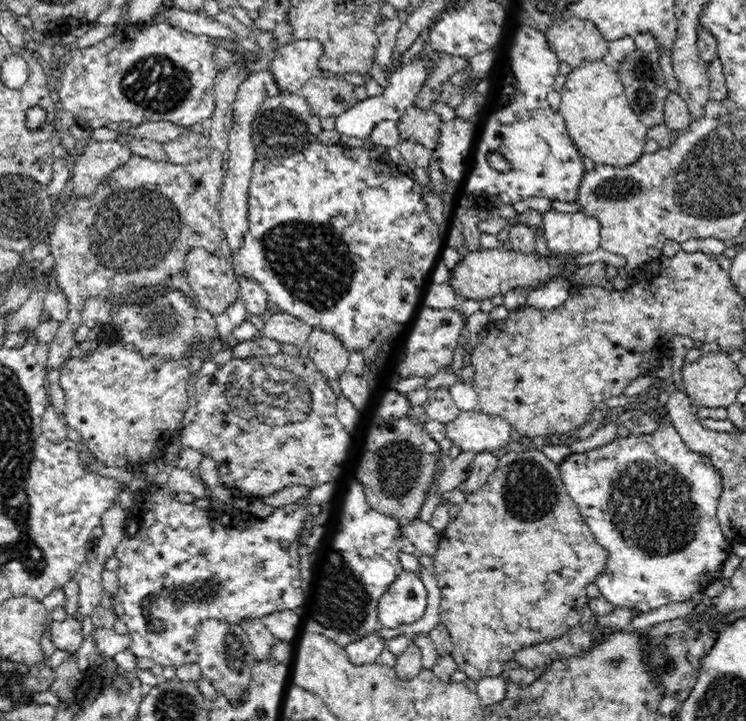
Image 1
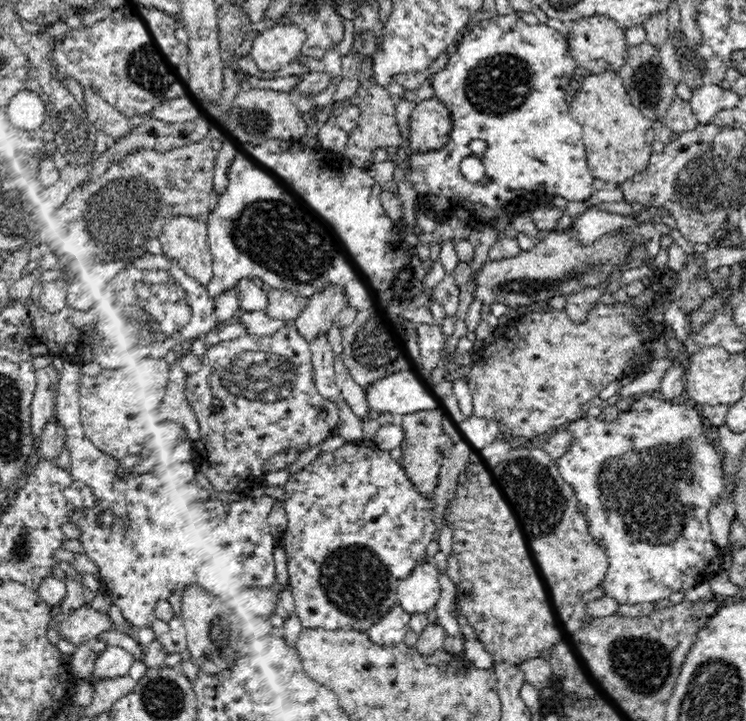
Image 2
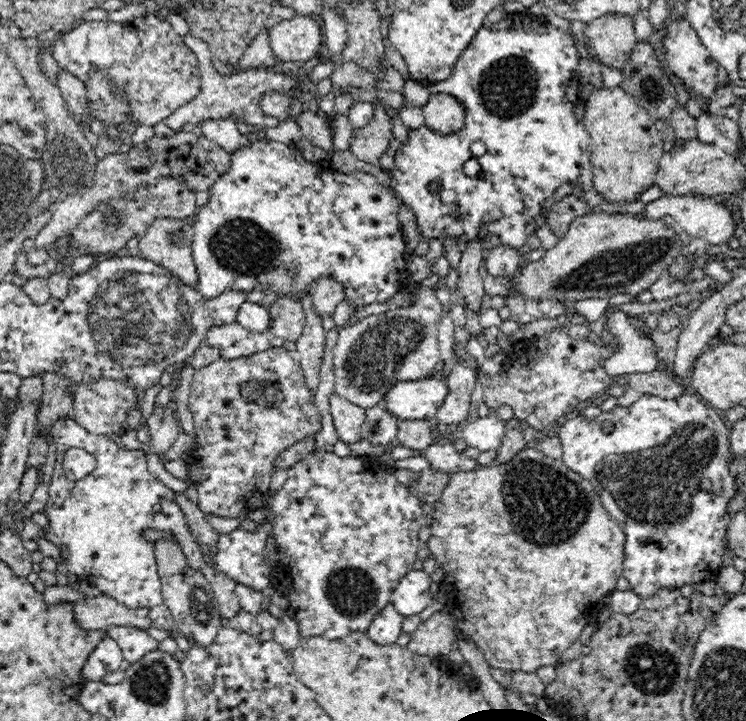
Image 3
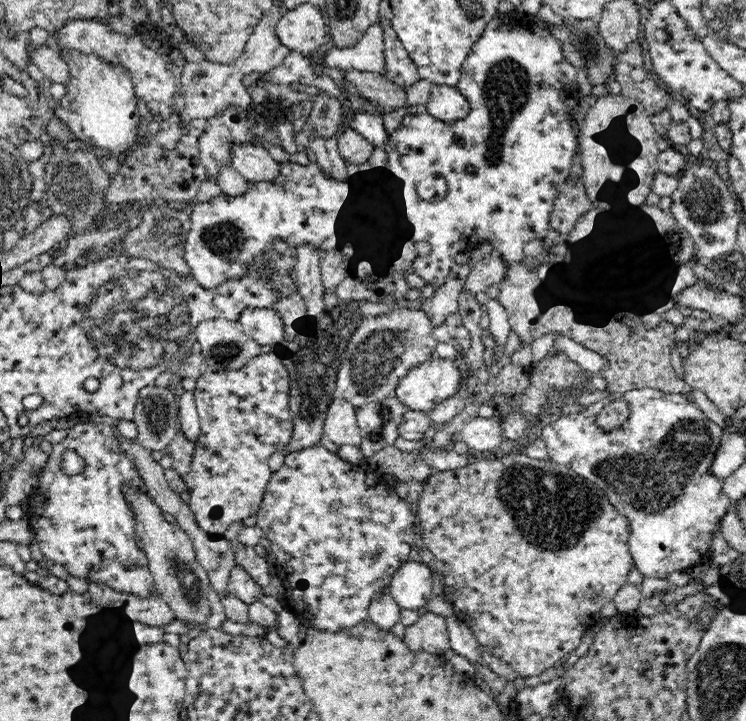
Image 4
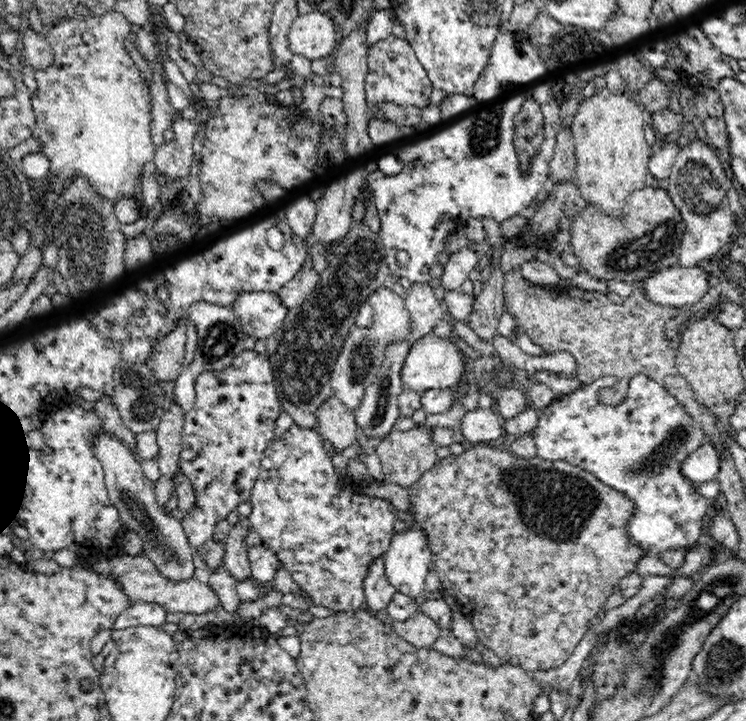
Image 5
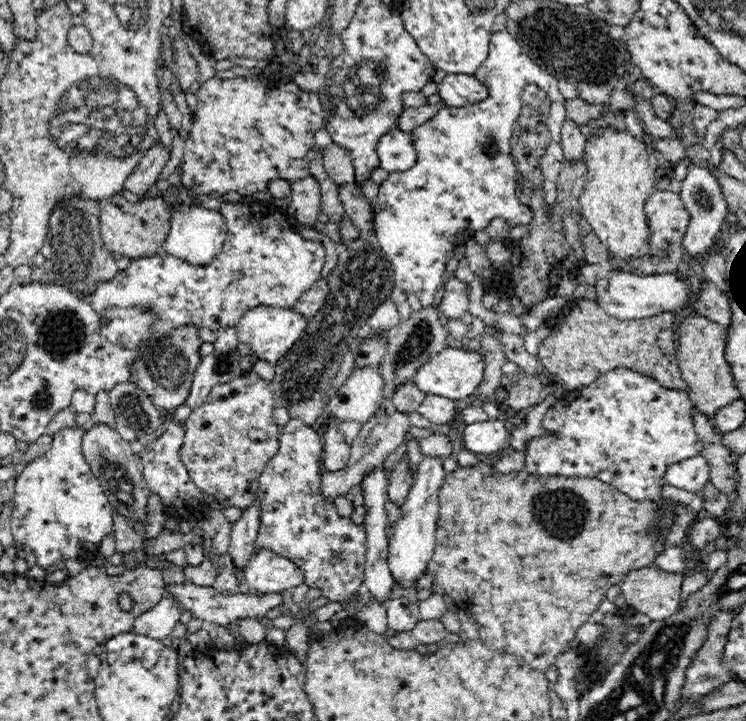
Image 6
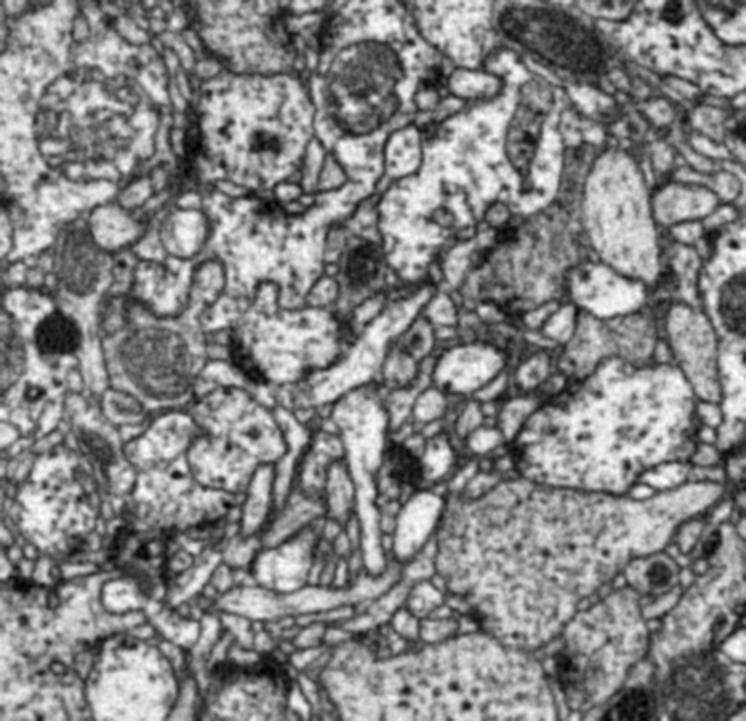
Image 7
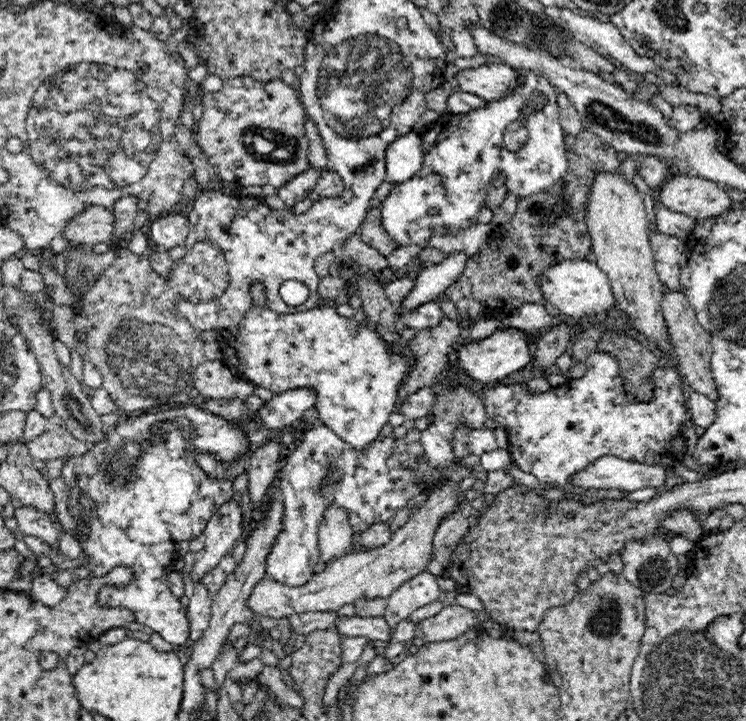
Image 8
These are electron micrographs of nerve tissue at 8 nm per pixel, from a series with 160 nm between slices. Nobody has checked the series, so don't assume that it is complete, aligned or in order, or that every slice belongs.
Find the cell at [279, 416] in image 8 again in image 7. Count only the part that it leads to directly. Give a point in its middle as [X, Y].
[366, 355]

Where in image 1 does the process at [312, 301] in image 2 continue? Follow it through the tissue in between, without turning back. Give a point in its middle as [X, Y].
[326, 351]

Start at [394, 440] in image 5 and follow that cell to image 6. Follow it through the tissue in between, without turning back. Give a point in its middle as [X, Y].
[399, 482]

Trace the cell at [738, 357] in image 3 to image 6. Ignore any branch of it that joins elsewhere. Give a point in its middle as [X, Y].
[701, 352]

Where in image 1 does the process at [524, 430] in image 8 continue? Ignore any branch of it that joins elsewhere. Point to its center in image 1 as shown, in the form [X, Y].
[649, 500]

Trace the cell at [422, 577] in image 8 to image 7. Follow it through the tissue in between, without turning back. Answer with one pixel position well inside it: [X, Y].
[424, 597]

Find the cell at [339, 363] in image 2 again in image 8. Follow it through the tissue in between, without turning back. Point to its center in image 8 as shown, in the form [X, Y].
[335, 536]

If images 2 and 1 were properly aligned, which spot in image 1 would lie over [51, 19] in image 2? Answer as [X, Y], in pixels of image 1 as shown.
[53, 34]

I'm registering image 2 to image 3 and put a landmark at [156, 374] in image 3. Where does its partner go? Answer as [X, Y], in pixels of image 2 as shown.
[158, 363]

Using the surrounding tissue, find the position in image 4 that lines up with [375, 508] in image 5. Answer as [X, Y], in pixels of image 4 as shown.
[379, 516]

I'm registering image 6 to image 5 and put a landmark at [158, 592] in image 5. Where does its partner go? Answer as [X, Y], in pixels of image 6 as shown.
[163, 602]

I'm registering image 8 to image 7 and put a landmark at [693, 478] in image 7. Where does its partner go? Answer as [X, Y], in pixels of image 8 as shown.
[693, 478]

